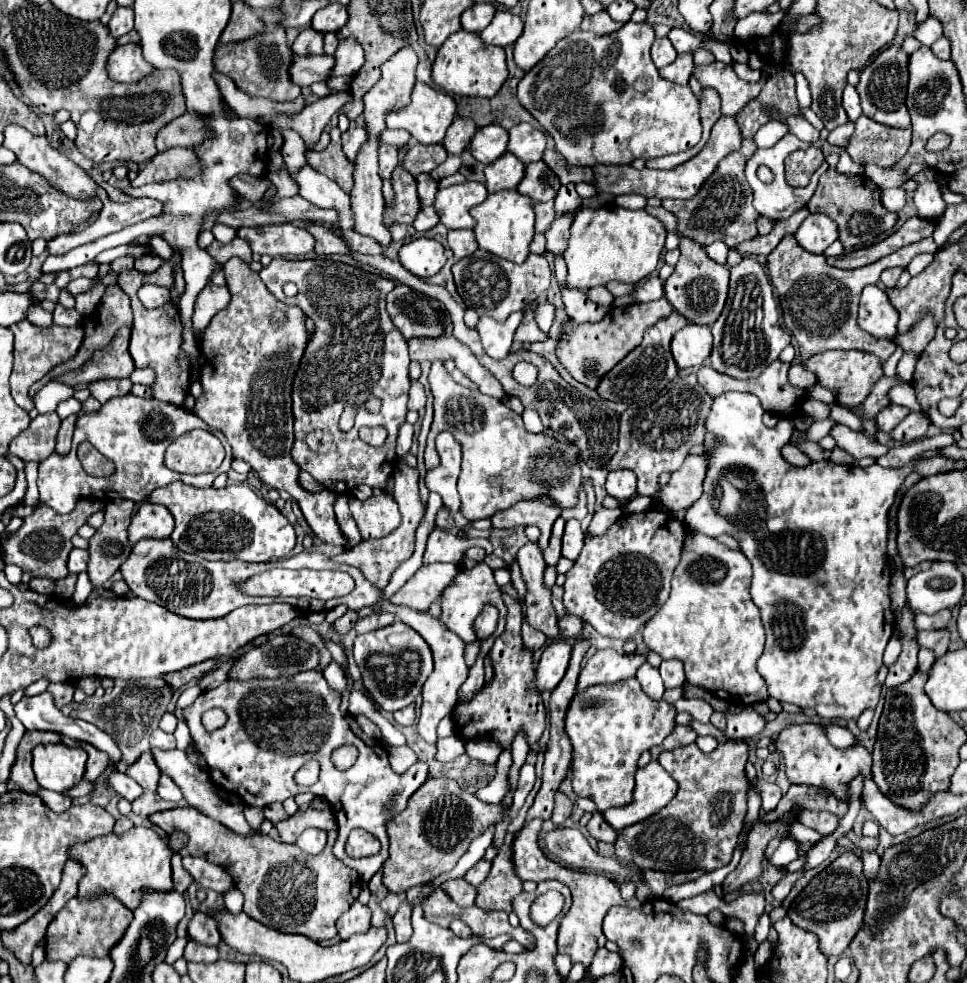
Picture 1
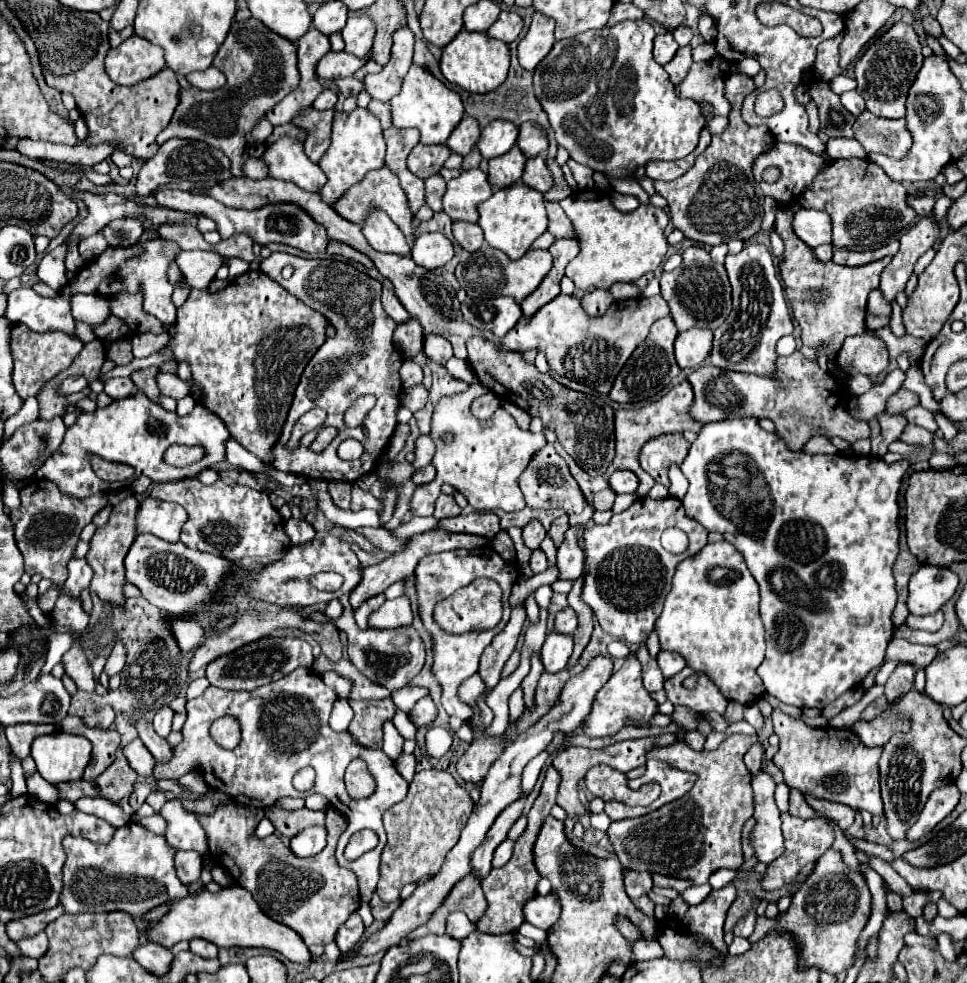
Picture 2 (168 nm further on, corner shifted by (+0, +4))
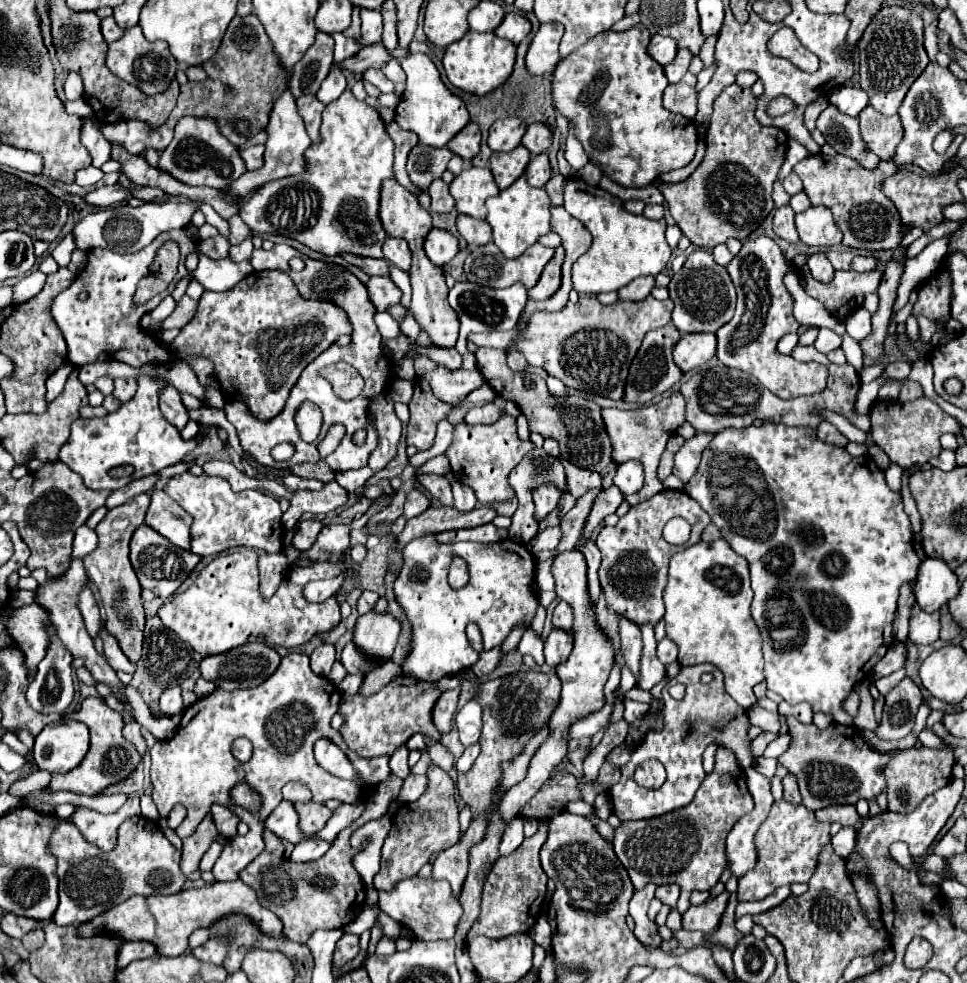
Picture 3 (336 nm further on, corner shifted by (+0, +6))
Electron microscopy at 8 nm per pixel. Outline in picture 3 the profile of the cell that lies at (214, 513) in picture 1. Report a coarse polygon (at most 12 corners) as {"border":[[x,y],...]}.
{"border":[[223,477],[163,487],[189,515],[191,551],[283,549],[279,503]]}

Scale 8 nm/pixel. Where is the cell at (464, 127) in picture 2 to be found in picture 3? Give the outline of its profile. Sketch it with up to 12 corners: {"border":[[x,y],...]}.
{"border":[[469,123],[447,143],[463,159],[473,159],[481,147],[477,123]]}

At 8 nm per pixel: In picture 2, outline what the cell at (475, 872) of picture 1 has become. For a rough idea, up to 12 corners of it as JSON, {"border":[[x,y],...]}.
{"border":[[503,841],[493,853],[493,867],[503,867],[513,851],[513,841]]}

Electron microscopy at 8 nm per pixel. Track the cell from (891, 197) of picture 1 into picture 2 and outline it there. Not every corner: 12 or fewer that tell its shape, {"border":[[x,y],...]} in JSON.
{"border":[[906,196],[906,203],[918,216],[933,210],[934,198]]}

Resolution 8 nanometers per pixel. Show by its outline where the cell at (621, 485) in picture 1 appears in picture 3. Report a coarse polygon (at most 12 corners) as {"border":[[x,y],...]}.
{"border":[[621,463],[615,471],[615,485],[625,493],[643,487],[643,465]]}

